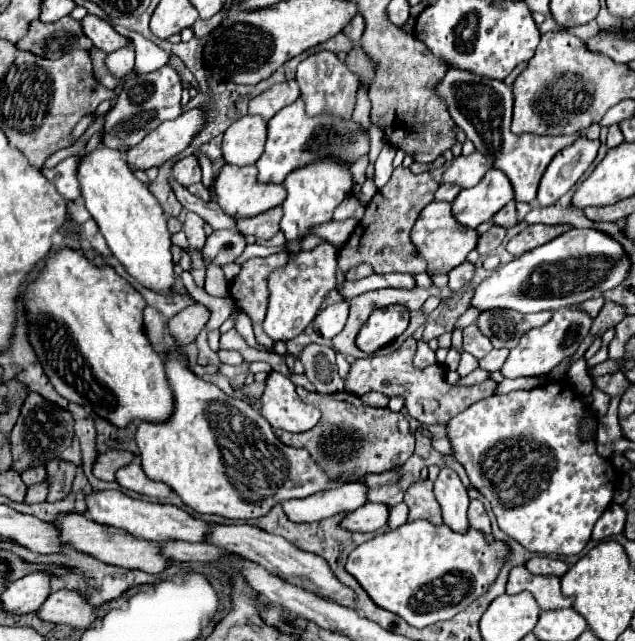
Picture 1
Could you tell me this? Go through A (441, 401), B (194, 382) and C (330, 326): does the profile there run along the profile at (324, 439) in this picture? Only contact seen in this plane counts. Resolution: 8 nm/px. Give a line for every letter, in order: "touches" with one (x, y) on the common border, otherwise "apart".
A: touches (353, 393)
B: touches (311, 457)
C: apart

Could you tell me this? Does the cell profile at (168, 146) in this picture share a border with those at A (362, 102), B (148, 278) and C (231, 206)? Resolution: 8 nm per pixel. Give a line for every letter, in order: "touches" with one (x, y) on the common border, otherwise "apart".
A: apart
B: touches (127, 162)
C: apart

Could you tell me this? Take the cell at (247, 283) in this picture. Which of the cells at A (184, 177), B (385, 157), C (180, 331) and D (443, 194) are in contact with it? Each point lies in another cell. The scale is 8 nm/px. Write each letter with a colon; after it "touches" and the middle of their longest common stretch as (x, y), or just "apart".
A: apart
B: apart
C: apart
D: apart

